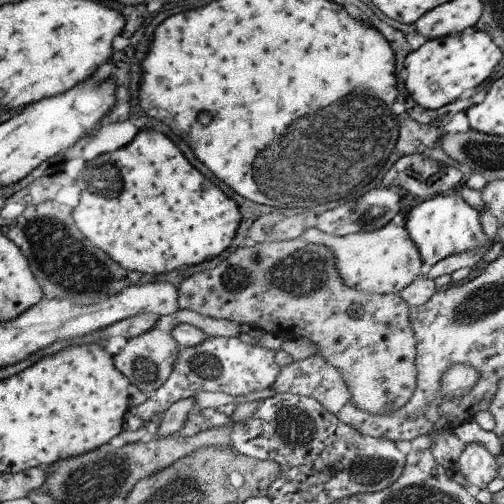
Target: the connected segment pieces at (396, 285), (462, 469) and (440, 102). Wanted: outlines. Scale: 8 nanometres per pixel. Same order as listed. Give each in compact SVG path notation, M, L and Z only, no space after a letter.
M392 221L372 232L350 233L344 236L328 234L319 228L308 228L302 238L308 243L324 245L330 249L344 284L368 294L399 293L425 271L419 249L406 225L396 226Z
M472 443L465 445L458 462L458 472L467 479L467 484L474 491L486 488L498 477L498 460L486 448Z
M473 28L454 36L428 39L418 50L408 53L404 60L404 82L410 101L424 109L436 110L460 98L464 90L474 93L474 88L489 80L496 64L502 60L500 49L488 34Z

